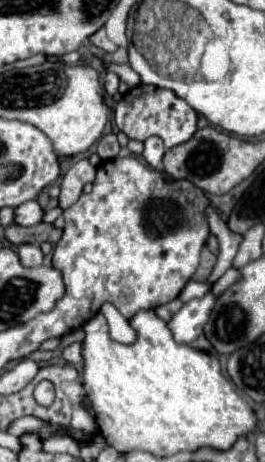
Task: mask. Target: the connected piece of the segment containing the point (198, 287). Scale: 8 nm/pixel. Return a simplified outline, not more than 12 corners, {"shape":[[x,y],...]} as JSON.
{"shape":[[190,280],[180,292],[182,302],[202,298],[210,292],[210,282]]}

